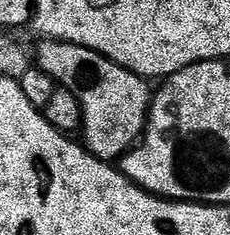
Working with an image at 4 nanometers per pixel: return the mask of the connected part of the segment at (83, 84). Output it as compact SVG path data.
M44 39L39 43L41 45L36 49L36 57L34 53L35 64L54 78L59 88L70 91L70 95L78 99L84 120L84 148L100 161L112 163L123 158L144 136L148 109L152 105L153 90L148 89L149 82L126 67L106 59L98 51L65 41Z

